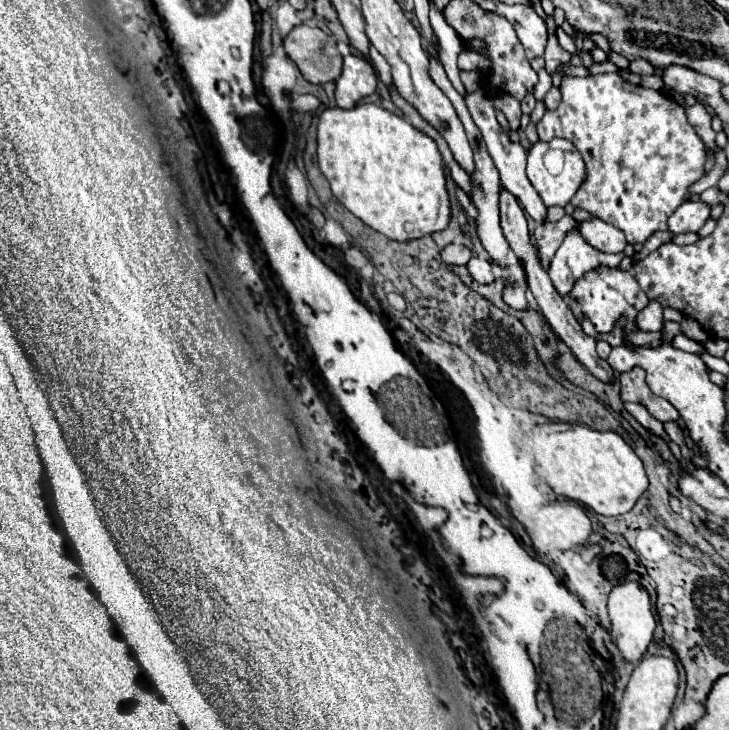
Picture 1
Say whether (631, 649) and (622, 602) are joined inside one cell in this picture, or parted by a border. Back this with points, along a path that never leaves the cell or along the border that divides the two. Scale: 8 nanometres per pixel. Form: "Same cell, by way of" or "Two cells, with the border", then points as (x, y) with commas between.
Same cell, by way of (624, 625)

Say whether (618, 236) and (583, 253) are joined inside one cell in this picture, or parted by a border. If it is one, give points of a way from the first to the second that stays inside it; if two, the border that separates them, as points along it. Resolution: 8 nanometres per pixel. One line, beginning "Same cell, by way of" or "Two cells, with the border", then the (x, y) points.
Two cells, with the border (578, 225), (580, 226), (583, 238), (593, 248), (609, 254), (624, 252)

